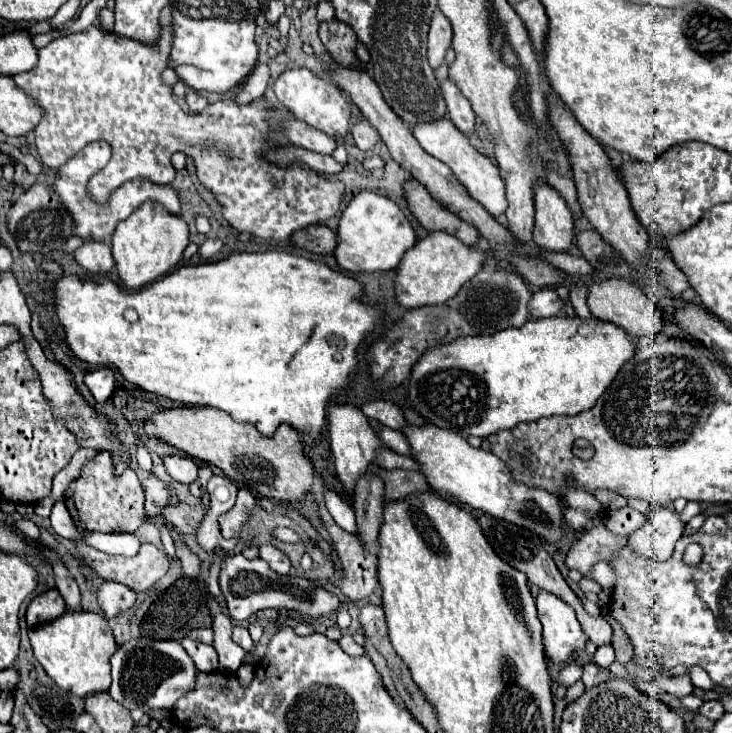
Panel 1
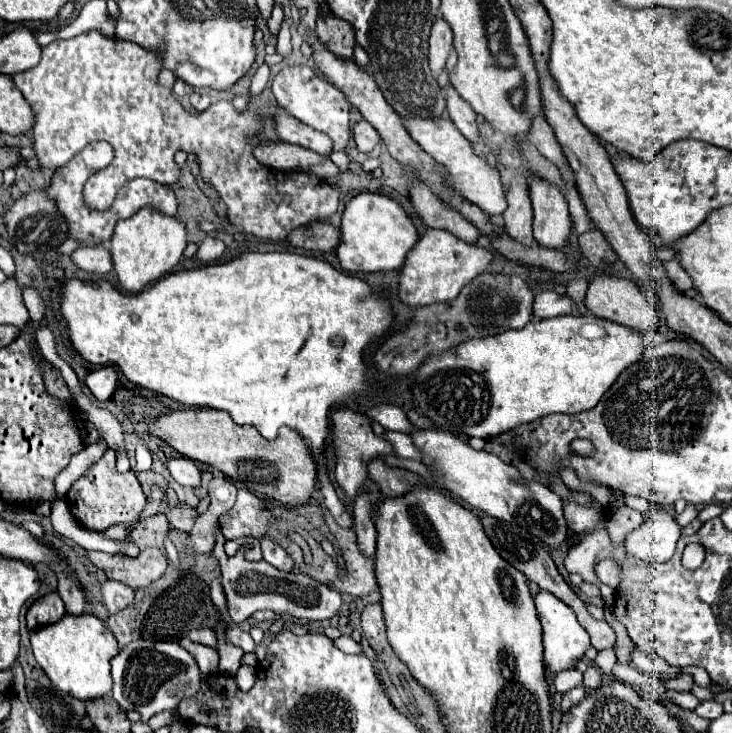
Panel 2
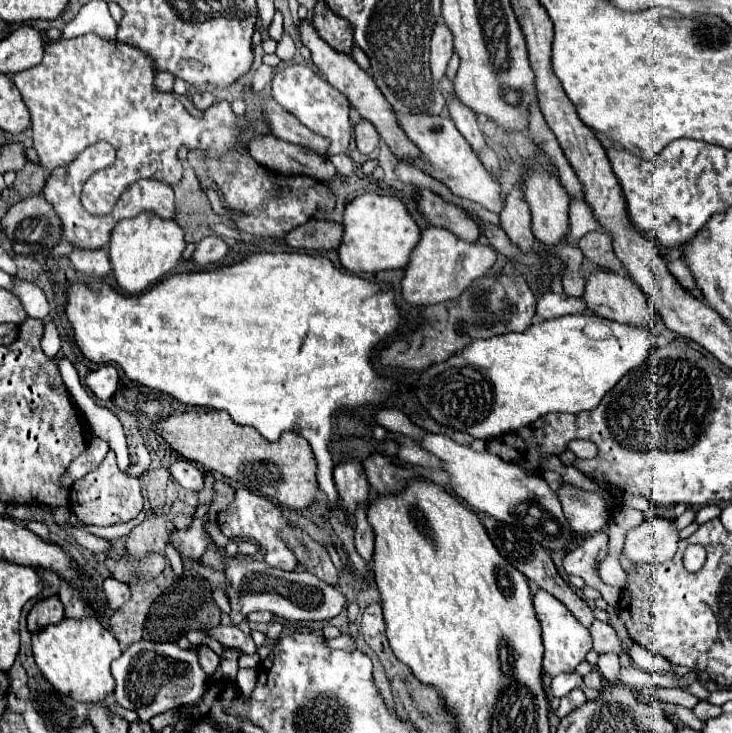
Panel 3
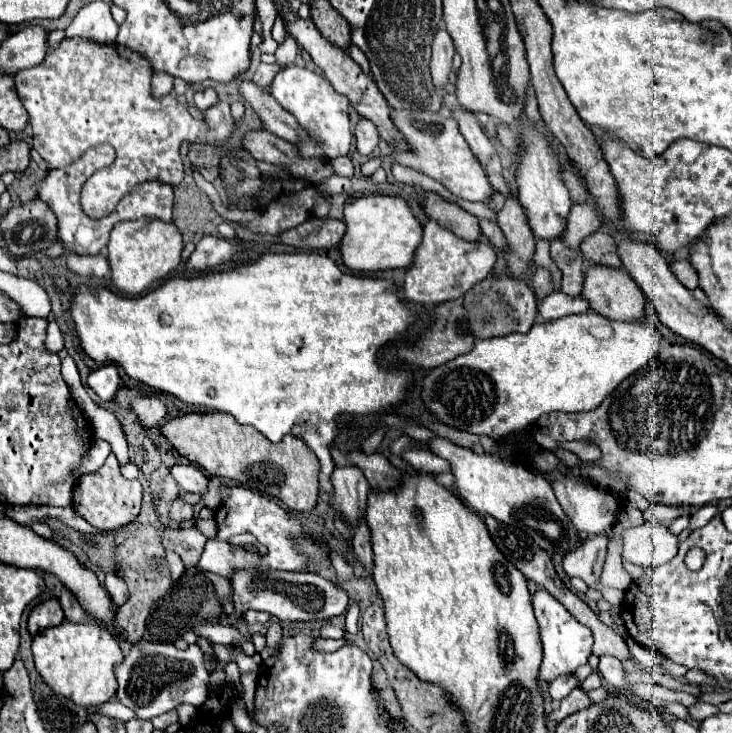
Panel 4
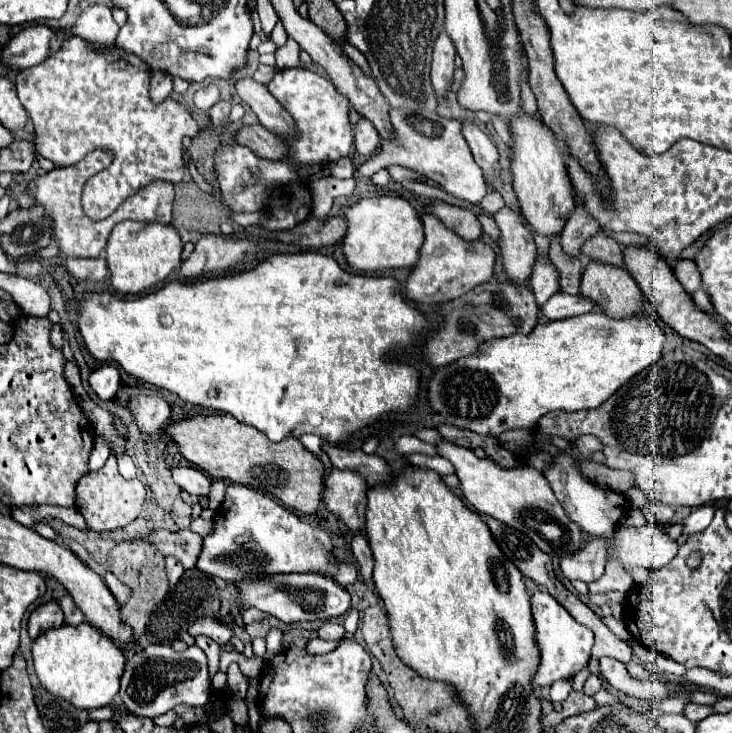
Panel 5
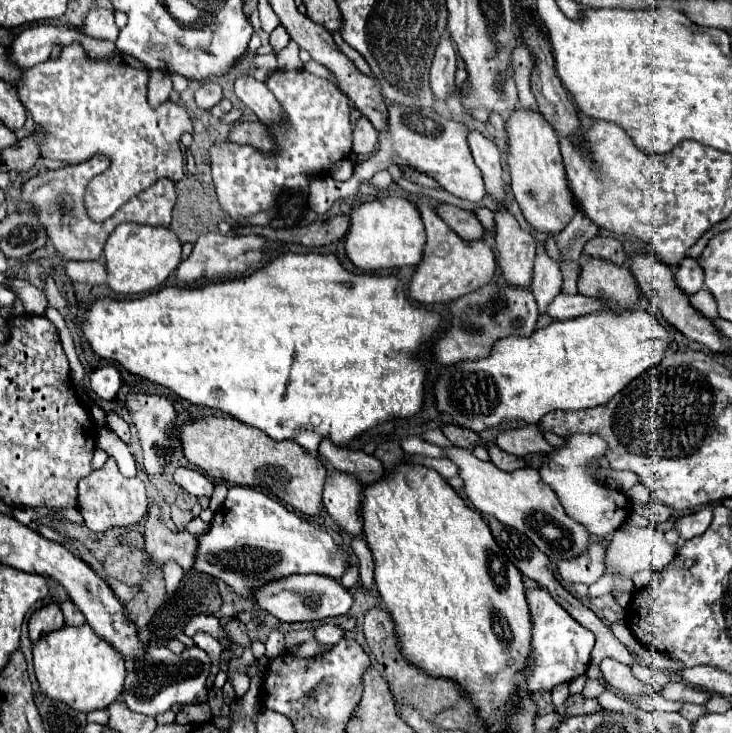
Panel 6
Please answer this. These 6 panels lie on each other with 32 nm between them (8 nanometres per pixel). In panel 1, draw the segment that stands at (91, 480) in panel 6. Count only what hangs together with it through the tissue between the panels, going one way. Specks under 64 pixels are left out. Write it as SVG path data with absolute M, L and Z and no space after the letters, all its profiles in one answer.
M102 452L100 456L96 456L92 462L88 462L84 466L80 478L76 482L72 482L70 488L66 490L64 502L72 514L78 530L82 530L82 532L94 532L94 530L98 530L98 532L112 532L112 530L134 532L148 518L144 512L144 492L142 492L142 486L140 486L135 471L128 469L121 476L116 476L110 452Z

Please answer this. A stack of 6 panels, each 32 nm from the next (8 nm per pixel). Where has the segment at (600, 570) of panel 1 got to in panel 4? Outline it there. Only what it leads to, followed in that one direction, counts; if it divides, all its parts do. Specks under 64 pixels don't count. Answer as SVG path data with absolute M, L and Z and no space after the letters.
M612 534L609 539L608 552L606 562L604 562L604 572L602 572L600 584L602 584L602 586L608 586L608 588L618 588L618 590L626 592L626 590L628 590L628 586L630 586L630 582L632 582L632 578L630 578L630 574L628 574L628 572L624 570L624 566L622 566L621 541L620 548L610 546L612 536L614 536L614 534Z

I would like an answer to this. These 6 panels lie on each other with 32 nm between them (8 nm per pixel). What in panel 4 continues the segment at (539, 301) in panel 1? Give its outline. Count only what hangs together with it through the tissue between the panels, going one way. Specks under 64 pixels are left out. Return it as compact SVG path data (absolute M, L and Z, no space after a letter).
M554 292L550 294L542 304L538 304L538 312L542 314L544 320L556 320L572 314L584 314L590 310L588 300L582 296L568 296L564 292Z

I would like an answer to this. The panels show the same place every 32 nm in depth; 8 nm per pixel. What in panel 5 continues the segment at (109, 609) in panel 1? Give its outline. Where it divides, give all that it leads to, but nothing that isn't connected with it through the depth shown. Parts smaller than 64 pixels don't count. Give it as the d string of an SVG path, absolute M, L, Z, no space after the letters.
M106 574L106 584L108 584L108 588L110 588L110 592L116 596L116 600L120 602L120 604L126 604L128 600L130 600L130 596L132 596L132 590L126 586L126 584L116 584L116 576L114 574Z

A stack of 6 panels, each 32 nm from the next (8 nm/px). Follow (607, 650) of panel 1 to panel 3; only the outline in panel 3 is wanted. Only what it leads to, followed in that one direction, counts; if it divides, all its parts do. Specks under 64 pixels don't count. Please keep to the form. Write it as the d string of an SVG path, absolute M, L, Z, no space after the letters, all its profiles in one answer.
M602 654L598 658L598 672L606 678L608 684L612 684L612 686L622 684L622 680L620 680L620 660L618 660L616 654Z

